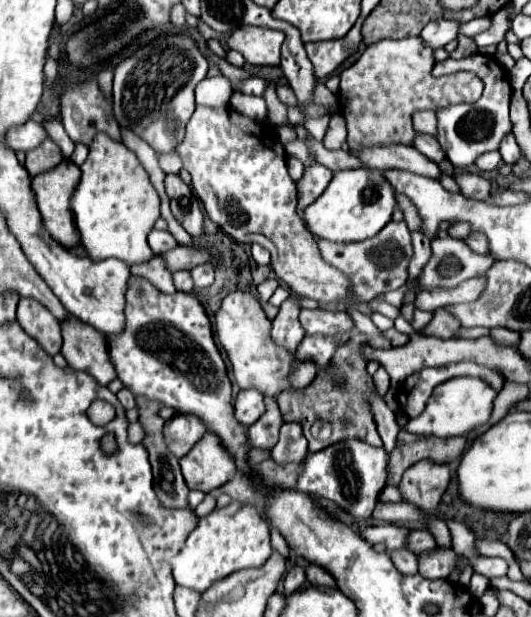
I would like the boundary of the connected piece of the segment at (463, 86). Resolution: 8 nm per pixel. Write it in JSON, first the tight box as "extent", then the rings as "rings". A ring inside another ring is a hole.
{"extent":[339,36,483,150],"rings":[[[421,36],[415,38],[401,38],[401,40],[379,40],[365,48],[361,58],[339,74],[339,106],[341,114],[347,120],[347,144],[351,150],[359,150],[361,146],[375,146],[375,144],[411,144],[413,140],[413,126],[411,114],[417,110],[437,110],[451,104],[461,102],[475,102],[481,96],[483,80],[479,80],[472,72],[457,72],[454,74],[434,77],[431,74],[435,66],[433,48],[423,42]]]}

